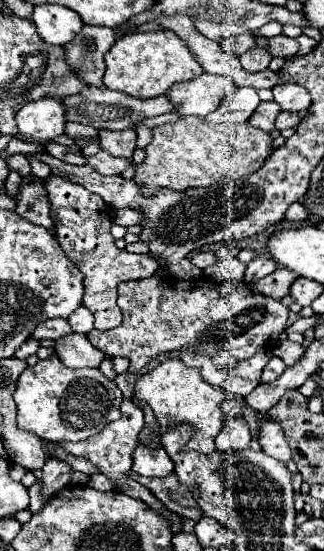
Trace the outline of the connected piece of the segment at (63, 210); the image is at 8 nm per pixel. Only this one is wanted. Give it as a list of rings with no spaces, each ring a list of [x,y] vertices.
[[[49,176],[43,180],[43,186],[49,196],[51,204],[51,220],[55,224],[55,236],[63,248],[63,252],[69,256],[69,260],[83,272],[85,280],[85,294],[83,294],[83,306],[89,308],[89,312],[95,316],[95,328],[97,330],[111,330],[123,322],[121,310],[117,306],[117,286],[127,280],[147,278],[153,276],[159,268],[159,264],[149,258],[147,254],[129,254],[125,250],[119,250],[115,246],[115,238],[111,236],[111,208],[101,200],[101,196],[81,188],[75,182],[69,182],[65,178]]]

